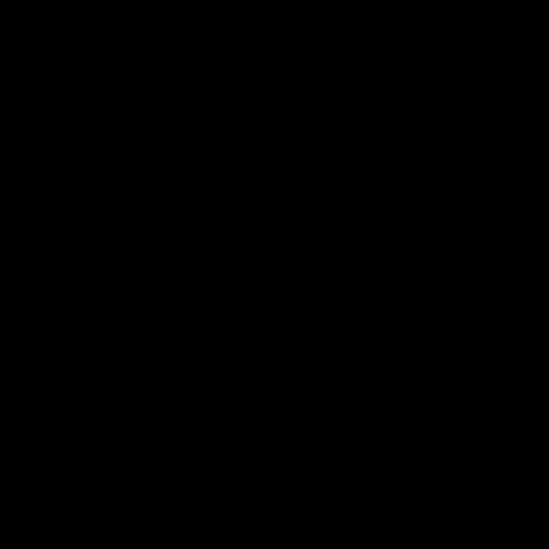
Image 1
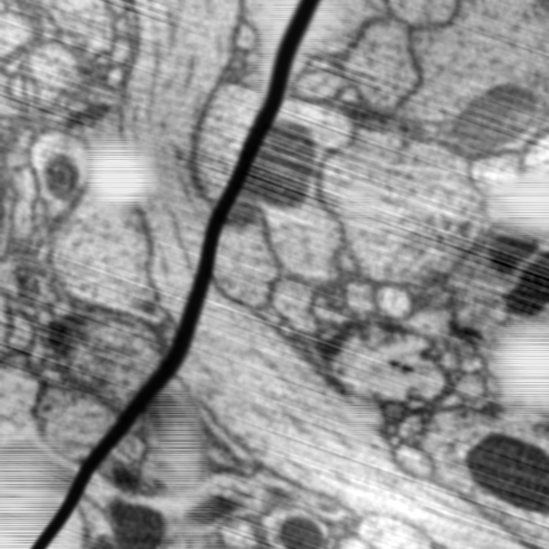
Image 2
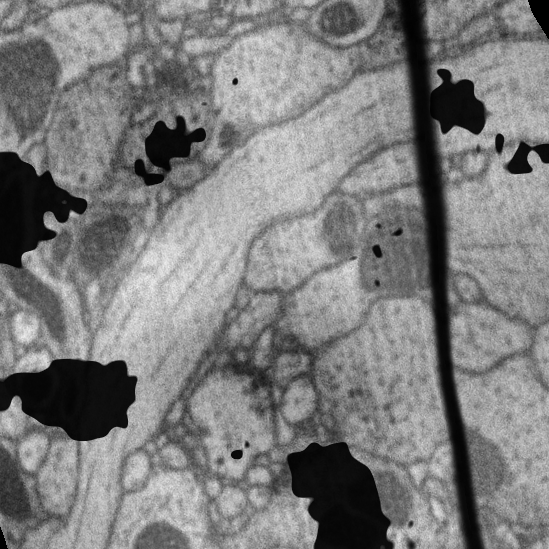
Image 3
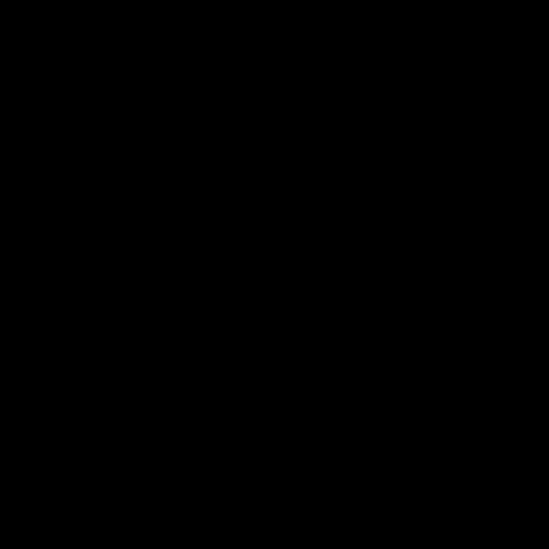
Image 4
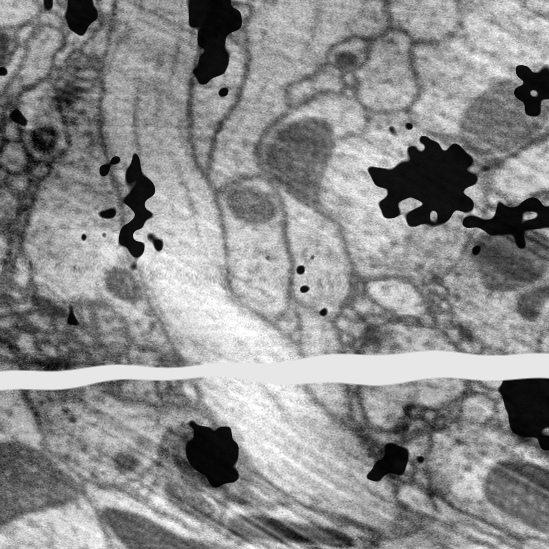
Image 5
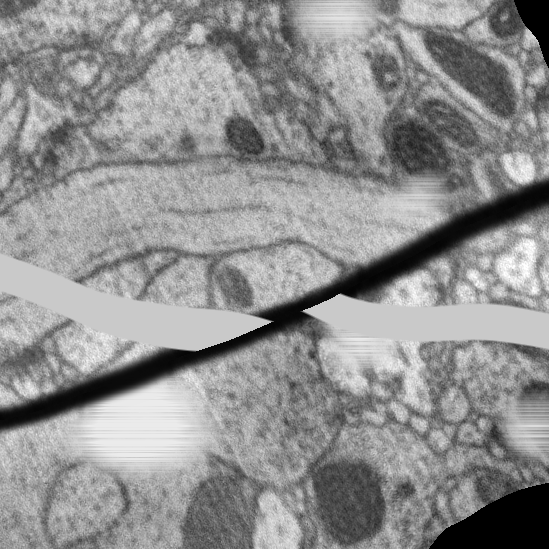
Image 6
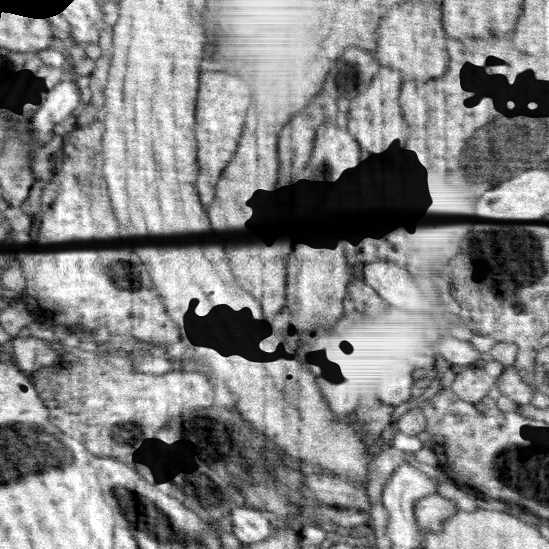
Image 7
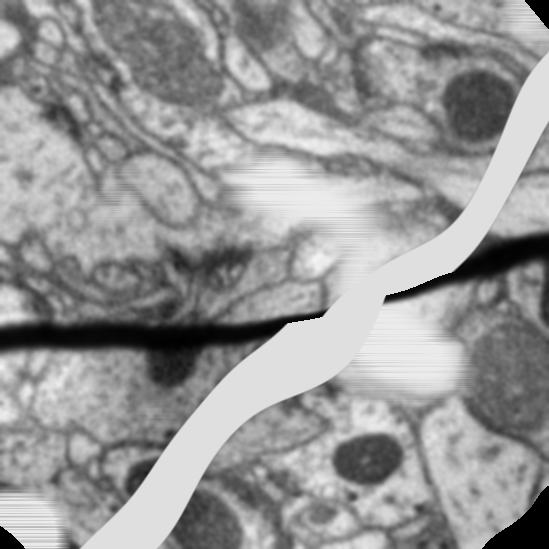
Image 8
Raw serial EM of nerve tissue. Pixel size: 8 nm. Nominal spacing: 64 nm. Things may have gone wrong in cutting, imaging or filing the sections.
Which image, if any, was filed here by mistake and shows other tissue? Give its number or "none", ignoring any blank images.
8

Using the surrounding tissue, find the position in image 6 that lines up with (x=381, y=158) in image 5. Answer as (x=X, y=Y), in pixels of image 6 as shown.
(x=207, y=397)

